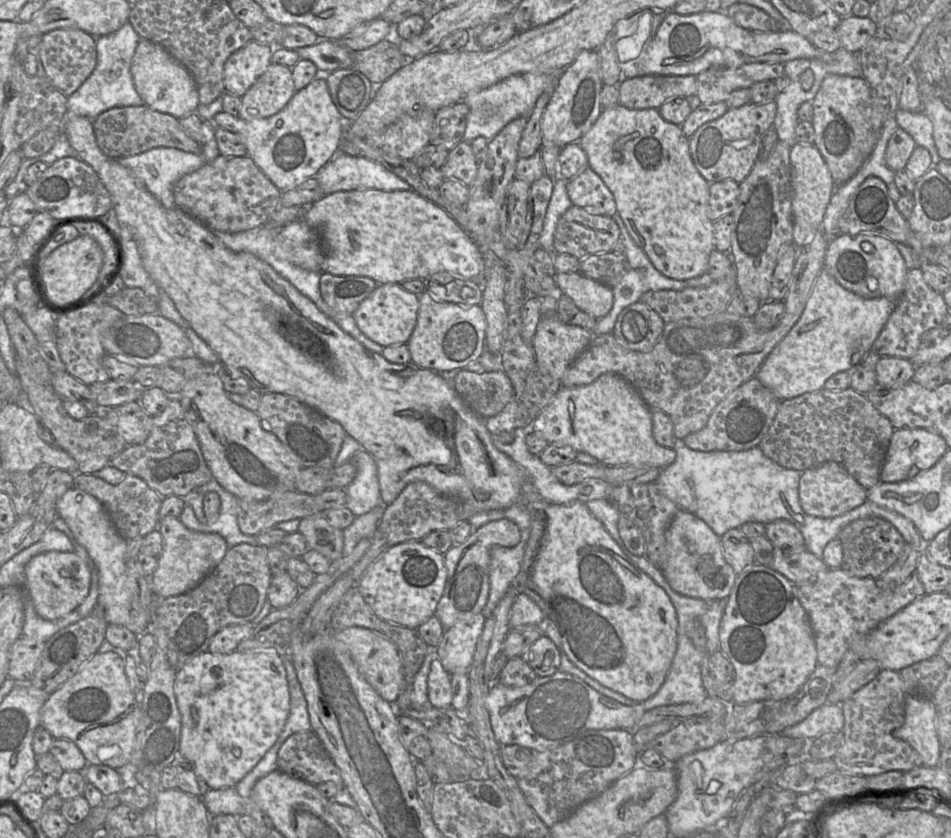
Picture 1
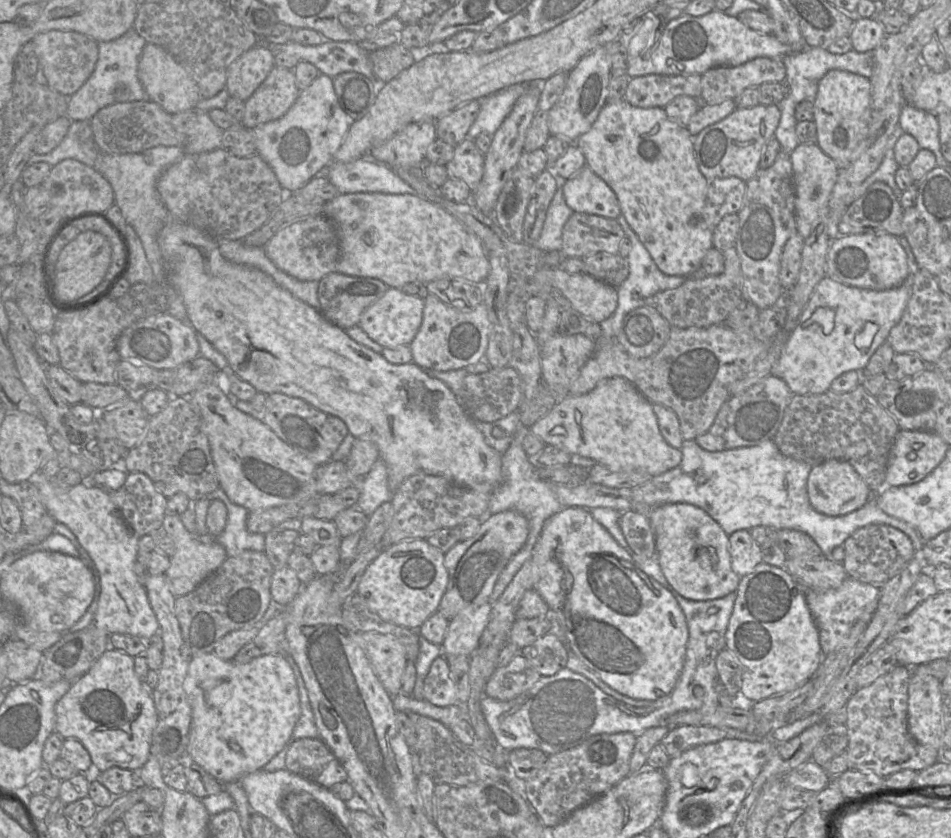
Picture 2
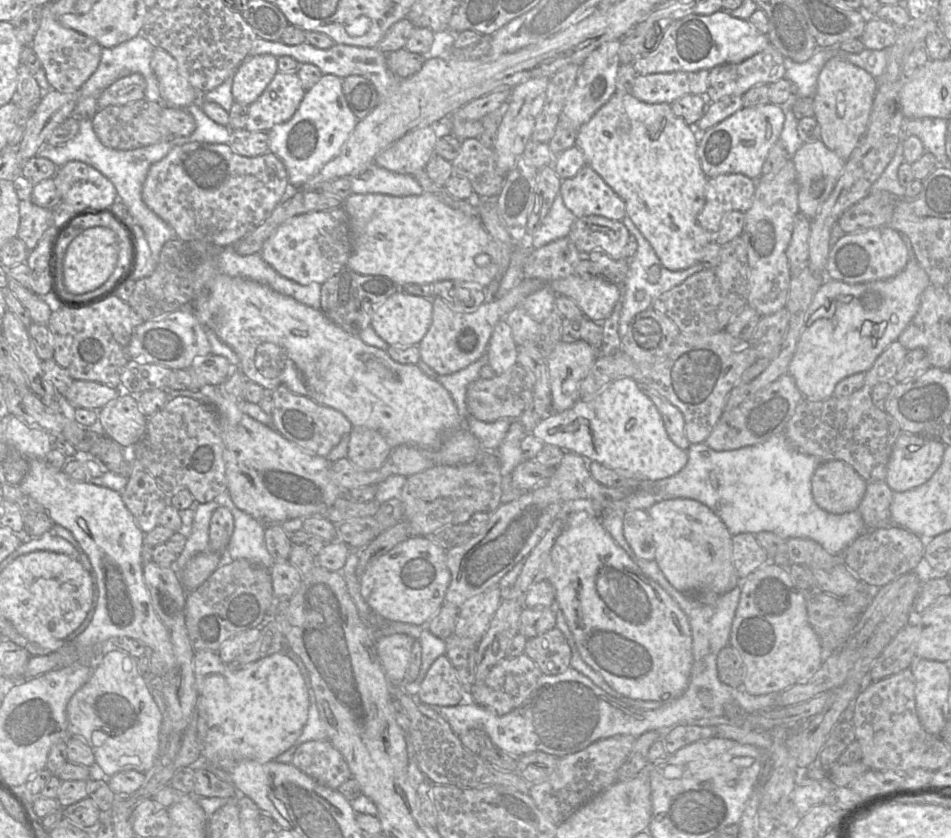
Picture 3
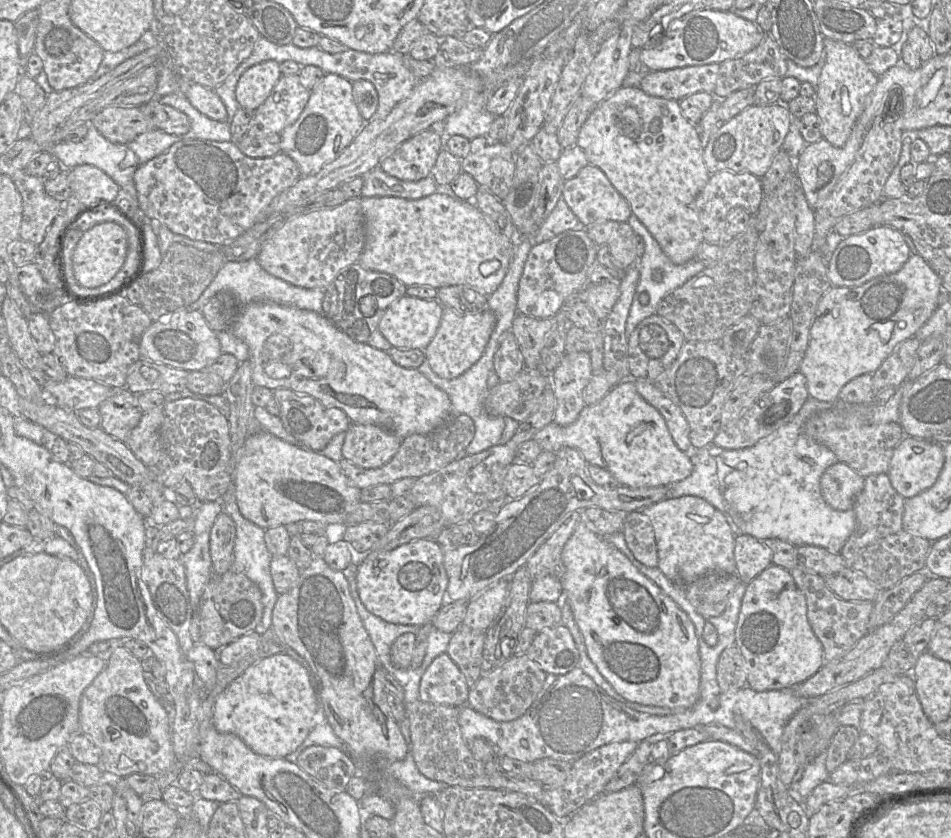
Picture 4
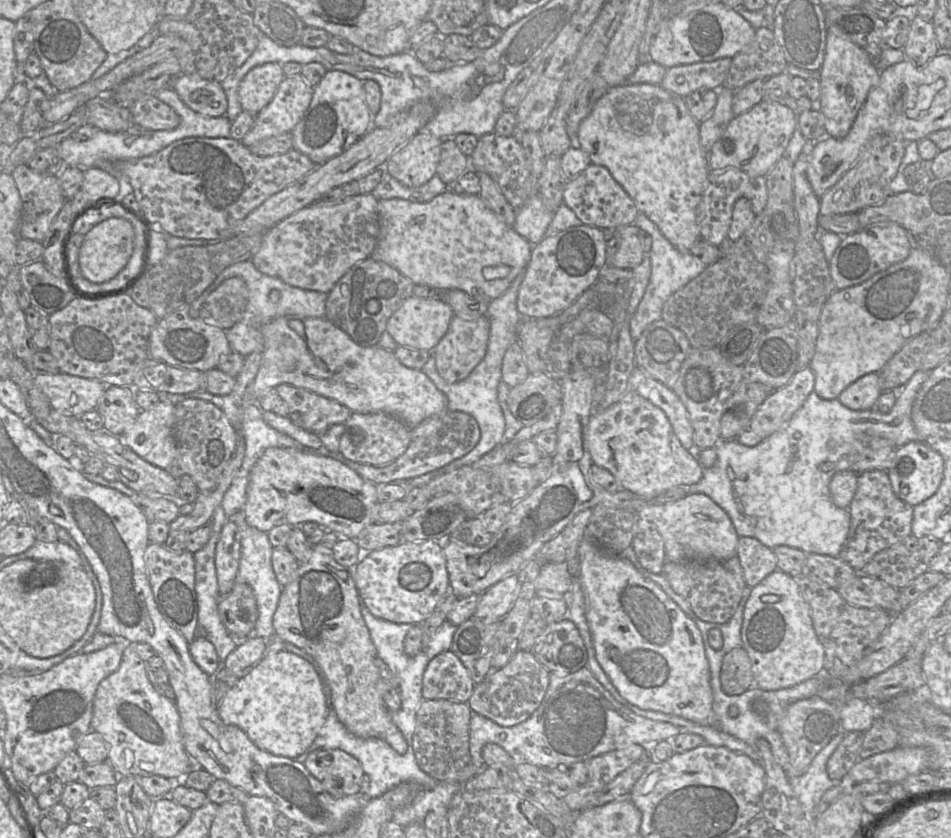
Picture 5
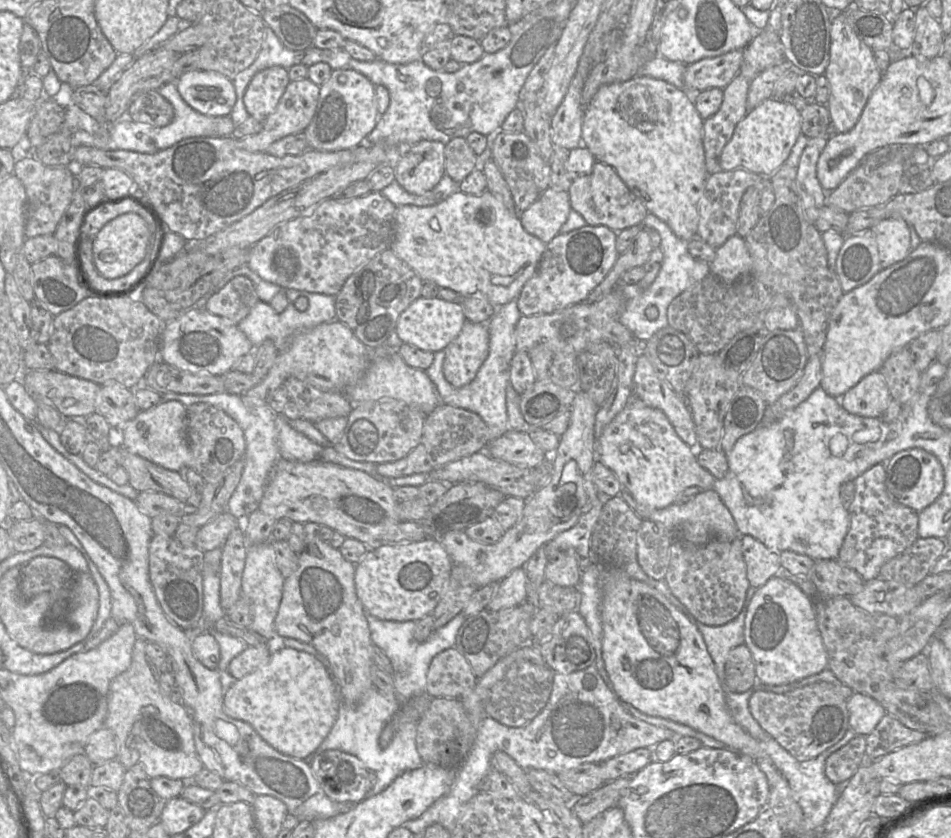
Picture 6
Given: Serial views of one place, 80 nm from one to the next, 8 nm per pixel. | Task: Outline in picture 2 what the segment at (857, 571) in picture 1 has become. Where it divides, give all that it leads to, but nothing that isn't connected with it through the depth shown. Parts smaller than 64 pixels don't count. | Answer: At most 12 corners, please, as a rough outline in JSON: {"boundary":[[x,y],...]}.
{"boundary":[[857,529],[843,546],[847,575],[877,586],[916,555],[903,531]]}

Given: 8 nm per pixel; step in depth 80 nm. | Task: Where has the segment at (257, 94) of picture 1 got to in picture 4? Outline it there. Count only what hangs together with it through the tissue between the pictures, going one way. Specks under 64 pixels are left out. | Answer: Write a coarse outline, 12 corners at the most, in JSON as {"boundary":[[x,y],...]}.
{"boundary":[[282,74],[255,110],[246,136],[281,134],[310,92],[299,74]]}

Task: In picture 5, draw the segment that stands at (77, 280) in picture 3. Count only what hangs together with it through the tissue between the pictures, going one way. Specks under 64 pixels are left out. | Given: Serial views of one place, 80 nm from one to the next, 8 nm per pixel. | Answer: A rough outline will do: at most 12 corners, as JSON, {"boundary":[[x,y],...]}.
{"boundary":[[109,218],[77,247],[82,276],[113,279],[127,265],[134,230]]}

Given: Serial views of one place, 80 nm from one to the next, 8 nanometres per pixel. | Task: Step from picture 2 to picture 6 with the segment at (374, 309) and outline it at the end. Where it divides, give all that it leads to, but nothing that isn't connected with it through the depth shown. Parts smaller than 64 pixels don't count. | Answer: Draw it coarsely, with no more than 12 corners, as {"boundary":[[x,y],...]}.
{"boundary":[[419,297],[400,314],[403,343],[436,353],[465,322],[460,303]]}

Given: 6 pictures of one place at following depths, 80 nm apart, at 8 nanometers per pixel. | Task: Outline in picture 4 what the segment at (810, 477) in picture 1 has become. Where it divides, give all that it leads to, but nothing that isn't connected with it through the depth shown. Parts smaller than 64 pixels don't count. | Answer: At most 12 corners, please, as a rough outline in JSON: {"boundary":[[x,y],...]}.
{"boundary":[[842,462],[820,478],[824,501],[853,509],[864,478]]}

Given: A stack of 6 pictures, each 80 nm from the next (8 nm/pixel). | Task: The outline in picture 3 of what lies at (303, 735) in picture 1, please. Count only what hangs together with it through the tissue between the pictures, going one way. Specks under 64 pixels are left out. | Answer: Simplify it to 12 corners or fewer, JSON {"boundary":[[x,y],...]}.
{"boundary":[[329,740],[302,743],[291,764],[333,790],[352,777]]}

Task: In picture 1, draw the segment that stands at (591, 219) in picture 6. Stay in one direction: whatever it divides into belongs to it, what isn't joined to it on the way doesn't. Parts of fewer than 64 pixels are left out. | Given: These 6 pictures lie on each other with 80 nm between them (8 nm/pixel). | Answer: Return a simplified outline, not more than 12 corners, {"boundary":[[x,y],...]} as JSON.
{"boundary":[[587,168],[566,184],[572,205],[613,217],[614,197]]}

